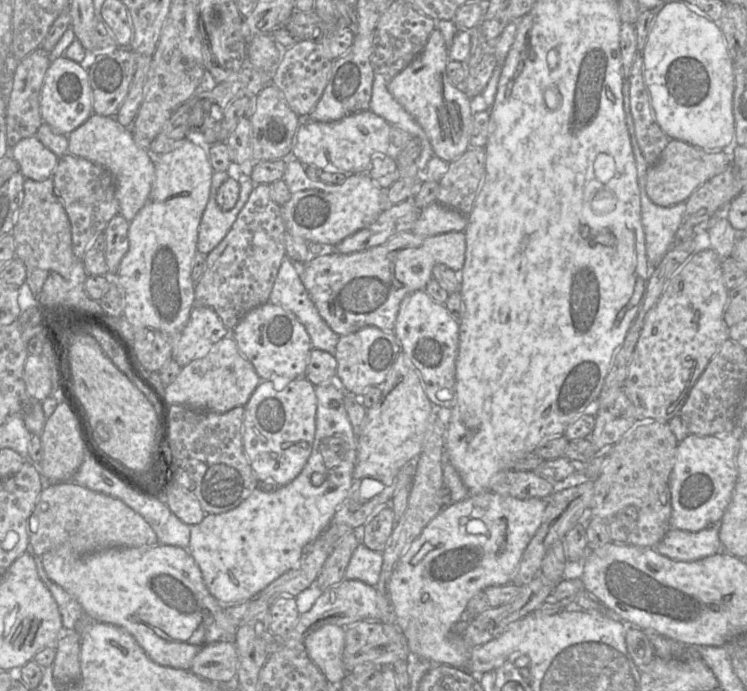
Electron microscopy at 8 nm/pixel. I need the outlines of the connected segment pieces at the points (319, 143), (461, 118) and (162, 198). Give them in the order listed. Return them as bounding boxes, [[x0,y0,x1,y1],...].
[[290,110,392,174],[387,28,473,163],[117,140,214,339]]

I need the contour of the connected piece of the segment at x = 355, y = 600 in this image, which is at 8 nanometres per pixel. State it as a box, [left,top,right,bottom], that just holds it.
[275,579,392,648]

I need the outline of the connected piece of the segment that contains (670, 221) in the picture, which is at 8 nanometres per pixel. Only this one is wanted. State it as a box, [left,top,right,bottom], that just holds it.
[621,69,686,269]

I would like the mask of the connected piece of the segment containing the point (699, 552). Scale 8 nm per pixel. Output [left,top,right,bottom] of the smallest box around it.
[655,524,722,561]

